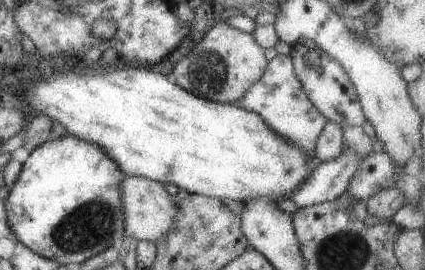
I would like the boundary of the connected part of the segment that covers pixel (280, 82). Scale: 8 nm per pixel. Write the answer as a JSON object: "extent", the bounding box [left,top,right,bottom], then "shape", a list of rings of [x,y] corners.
{"extent":[235,54,328,157],"shape":[[[276,54],[271,60],[267,60],[263,75],[247,87],[247,91],[235,104],[259,115],[264,125],[267,125],[275,135],[279,135],[289,145],[299,147],[309,157],[314,155],[313,150],[319,133],[328,121],[307,99],[301,83],[295,77],[291,58],[281,54]]]}

